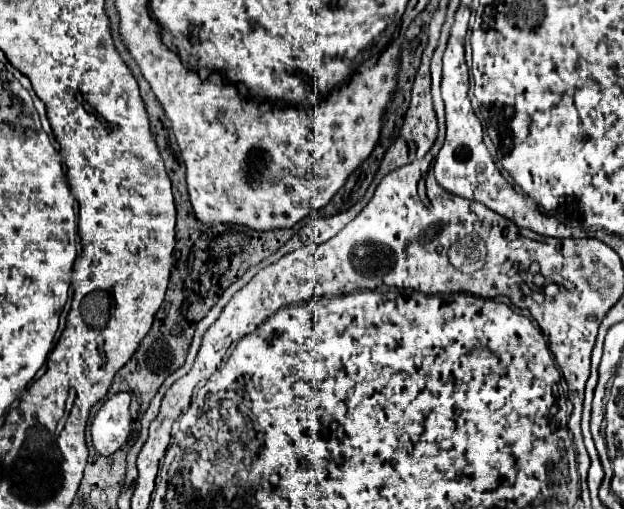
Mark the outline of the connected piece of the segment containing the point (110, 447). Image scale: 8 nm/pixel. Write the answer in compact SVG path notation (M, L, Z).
M115 393L95 413L91 423L91 437L99 455L109 457L127 441L131 433L129 401L129 393Z

